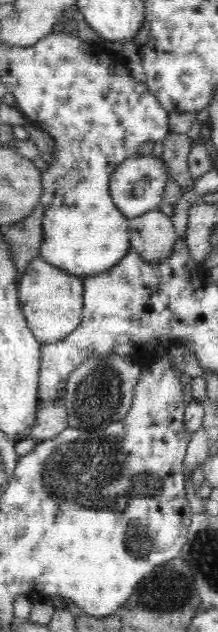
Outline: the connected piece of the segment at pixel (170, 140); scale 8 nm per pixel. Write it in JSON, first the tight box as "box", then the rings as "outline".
{"box":[162,132,197,193],"outline":[[[170,132],[163,143],[164,153],[162,159],[168,167],[171,179],[180,186],[183,193],[192,190],[197,178],[190,174],[188,166],[188,157],[192,145],[188,135]]]}

